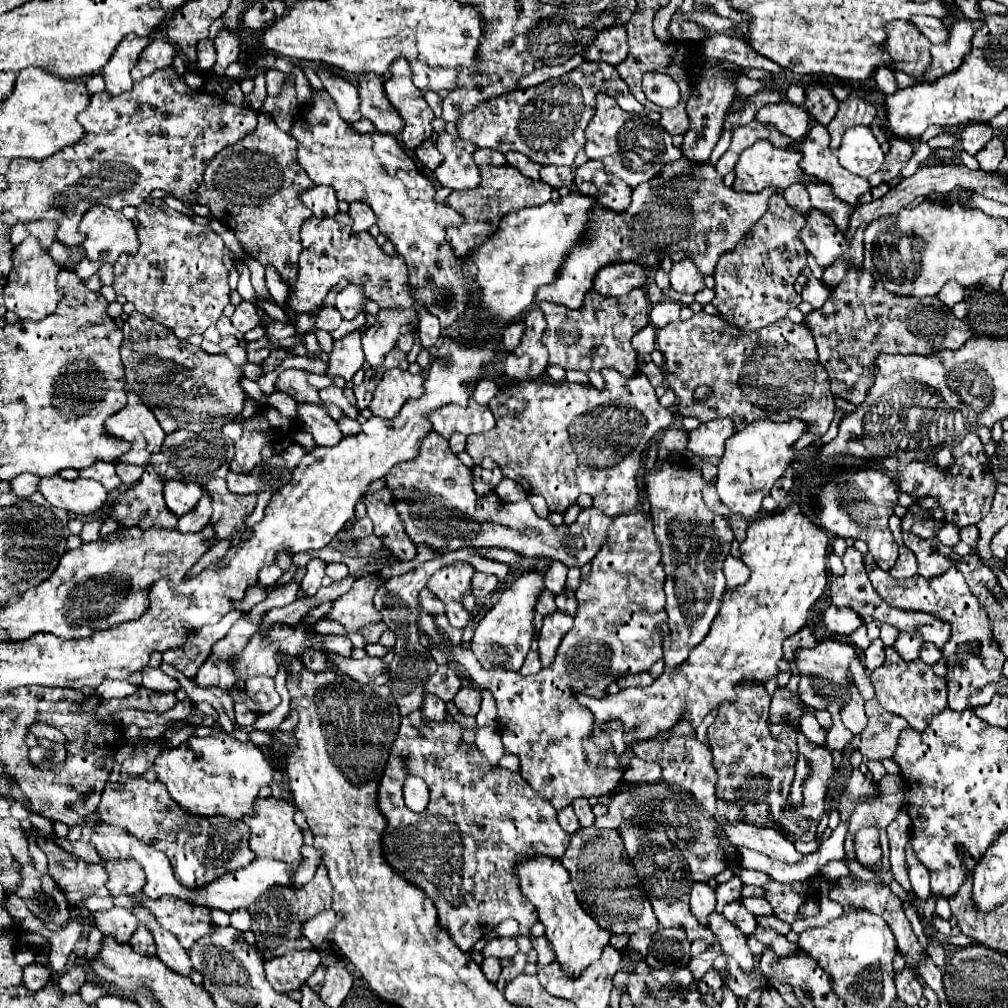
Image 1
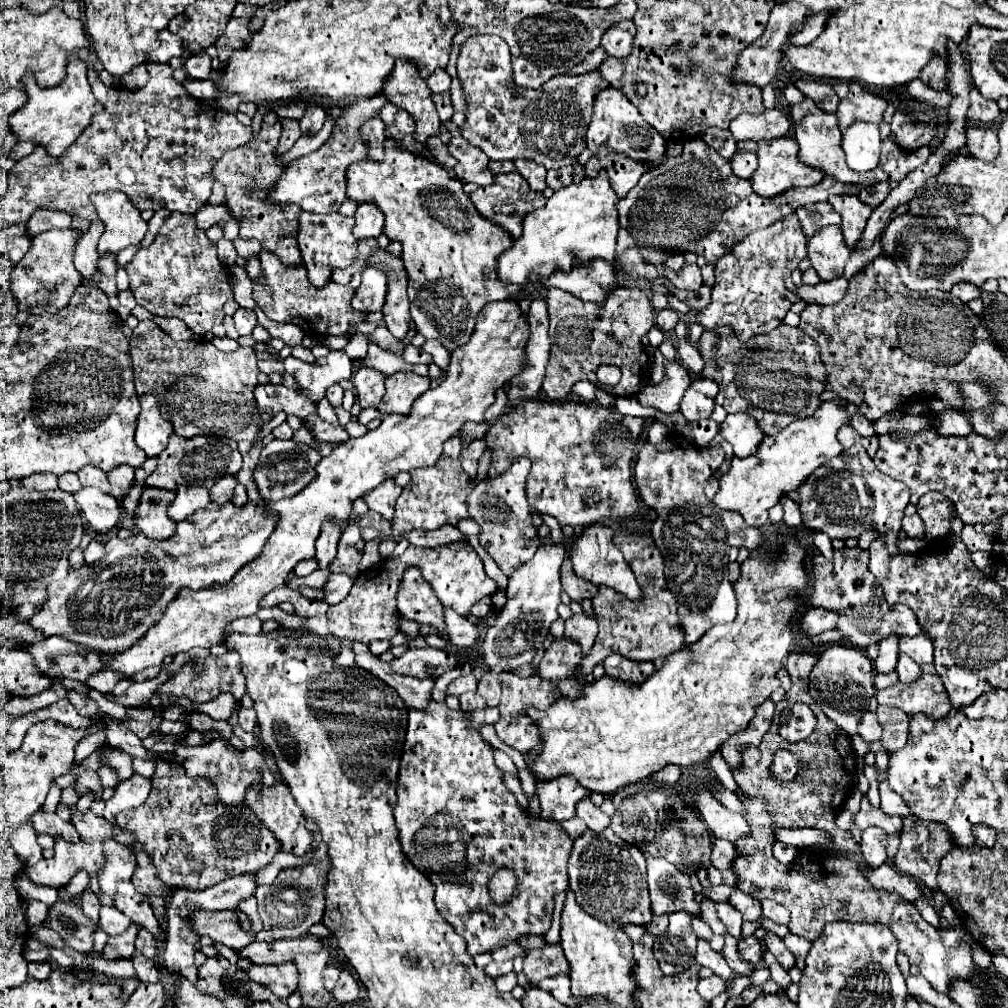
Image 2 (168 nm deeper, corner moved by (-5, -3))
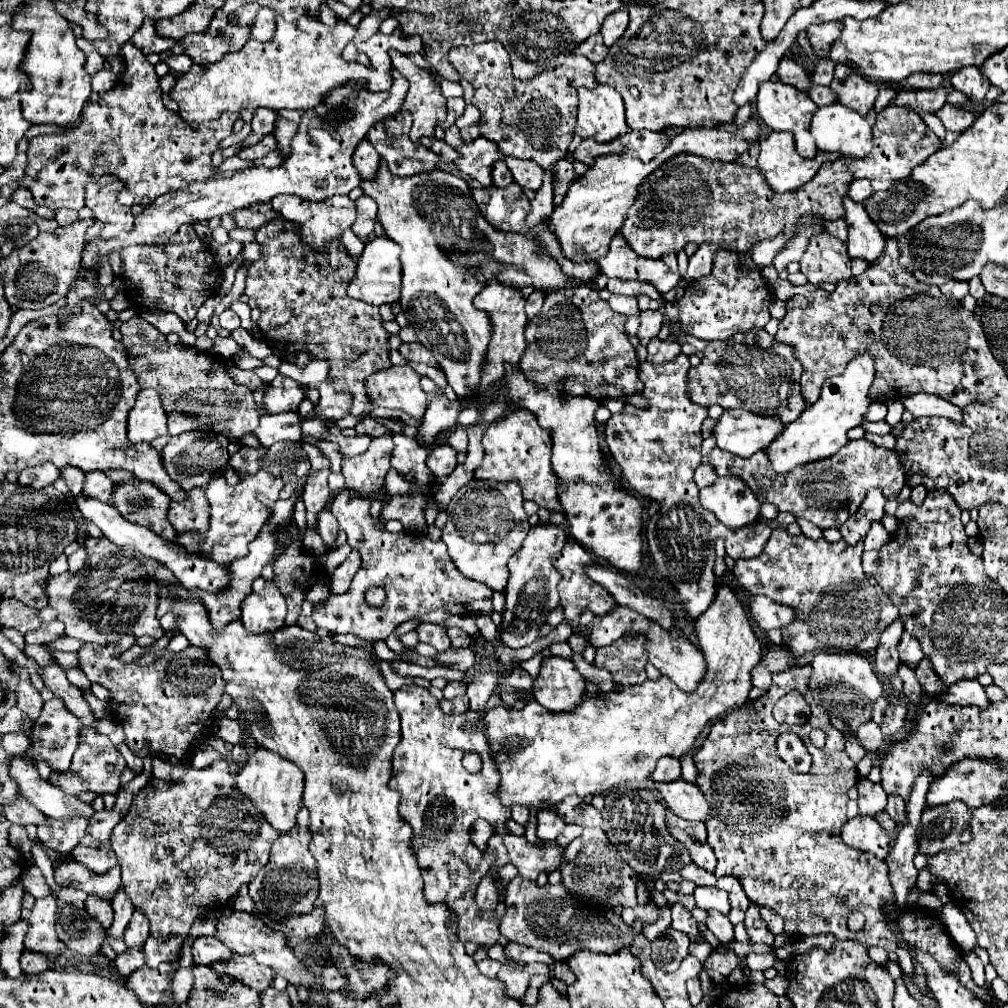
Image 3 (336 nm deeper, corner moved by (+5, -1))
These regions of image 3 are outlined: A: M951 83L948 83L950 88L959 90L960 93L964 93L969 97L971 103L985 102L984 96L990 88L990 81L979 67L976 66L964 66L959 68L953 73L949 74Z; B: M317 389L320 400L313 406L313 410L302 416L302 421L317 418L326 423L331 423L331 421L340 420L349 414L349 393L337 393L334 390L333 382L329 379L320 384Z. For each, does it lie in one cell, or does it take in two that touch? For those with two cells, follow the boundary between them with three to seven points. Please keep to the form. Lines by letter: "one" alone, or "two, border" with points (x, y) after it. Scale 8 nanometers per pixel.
A: one
B: one

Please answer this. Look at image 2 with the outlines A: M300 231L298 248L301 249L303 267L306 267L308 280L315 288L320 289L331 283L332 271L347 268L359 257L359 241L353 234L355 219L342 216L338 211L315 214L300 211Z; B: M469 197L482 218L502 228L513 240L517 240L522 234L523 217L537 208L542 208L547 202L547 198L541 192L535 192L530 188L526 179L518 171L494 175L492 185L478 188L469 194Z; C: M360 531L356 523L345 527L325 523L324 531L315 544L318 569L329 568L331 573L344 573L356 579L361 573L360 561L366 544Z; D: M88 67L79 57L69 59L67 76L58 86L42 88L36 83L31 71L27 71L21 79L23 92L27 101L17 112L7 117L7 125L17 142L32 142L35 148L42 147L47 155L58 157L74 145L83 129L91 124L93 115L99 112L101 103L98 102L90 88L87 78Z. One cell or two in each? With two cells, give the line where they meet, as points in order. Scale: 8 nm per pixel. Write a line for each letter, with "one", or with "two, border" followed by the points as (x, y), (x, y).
A: one
B: one
C: two, border (343, 527), (336, 544), (336, 553), (328, 565), (329, 567)
D: one

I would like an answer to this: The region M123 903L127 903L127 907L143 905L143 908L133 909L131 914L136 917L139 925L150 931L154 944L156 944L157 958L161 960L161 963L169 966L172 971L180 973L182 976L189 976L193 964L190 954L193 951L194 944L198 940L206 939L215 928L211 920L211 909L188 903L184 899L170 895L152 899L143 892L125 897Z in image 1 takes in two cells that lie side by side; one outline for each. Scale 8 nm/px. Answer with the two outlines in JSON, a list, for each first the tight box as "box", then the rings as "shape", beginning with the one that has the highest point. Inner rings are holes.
[{"box":[123,892,215,954],"shape":[[[141,892],[125,897],[123,903],[127,903],[127,907],[143,905],[162,928],[168,929],[177,937],[187,954],[191,954],[198,940],[206,939],[215,928],[211,920],[211,909],[174,896],[152,899]]]},{"box":[131,908,193,976],"shape":[[[136,908],[131,911],[139,925],[150,931],[154,944],[156,944],[156,956],[169,969],[182,976],[189,976],[192,969],[193,959],[190,954],[181,947],[177,937],[174,937],[168,929],[162,928],[146,908]]]}]

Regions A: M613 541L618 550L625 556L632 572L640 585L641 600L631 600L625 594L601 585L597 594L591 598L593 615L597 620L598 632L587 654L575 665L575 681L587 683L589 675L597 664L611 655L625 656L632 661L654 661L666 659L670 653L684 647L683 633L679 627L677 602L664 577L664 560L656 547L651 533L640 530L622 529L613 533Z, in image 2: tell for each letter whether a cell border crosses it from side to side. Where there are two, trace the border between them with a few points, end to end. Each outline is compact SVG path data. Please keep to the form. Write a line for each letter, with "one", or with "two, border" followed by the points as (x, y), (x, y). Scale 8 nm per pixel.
A: one

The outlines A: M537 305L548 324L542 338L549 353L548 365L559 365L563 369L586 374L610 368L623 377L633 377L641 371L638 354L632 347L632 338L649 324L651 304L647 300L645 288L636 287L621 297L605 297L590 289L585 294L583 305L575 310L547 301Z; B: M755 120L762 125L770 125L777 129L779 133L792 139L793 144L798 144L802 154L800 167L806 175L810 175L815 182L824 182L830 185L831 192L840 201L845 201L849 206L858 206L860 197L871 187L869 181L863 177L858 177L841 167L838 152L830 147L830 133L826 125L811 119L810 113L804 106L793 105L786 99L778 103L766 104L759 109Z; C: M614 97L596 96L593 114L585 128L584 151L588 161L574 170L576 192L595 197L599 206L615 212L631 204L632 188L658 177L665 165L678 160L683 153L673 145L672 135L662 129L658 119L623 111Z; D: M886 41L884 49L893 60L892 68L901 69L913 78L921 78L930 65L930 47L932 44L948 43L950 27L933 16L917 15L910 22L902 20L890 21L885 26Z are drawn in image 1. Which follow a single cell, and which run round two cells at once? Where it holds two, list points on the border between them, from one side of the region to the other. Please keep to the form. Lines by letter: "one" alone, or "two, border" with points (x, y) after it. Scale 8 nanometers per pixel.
A: one
B: two, border (811, 119), (807, 132), (797, 143)
C: two, border (588, 160), (596, 159), (608, 172), (618, 176), (631, 188)
D: two, border (909, 22), (921, 32), (932, 43)

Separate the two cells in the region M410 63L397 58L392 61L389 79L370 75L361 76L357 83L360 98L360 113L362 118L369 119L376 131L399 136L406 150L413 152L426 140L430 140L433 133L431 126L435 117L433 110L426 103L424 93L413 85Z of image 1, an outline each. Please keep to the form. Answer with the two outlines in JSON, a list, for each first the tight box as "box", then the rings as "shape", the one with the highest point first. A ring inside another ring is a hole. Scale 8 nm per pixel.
[{"box":[384,58,435,152],"shape":[[[403,58],[392,61],[389,79],[384,80],[384,91],[403,120],[399,139],[406,150],[413,152],[421,143],[430,140],[435,114],[426,103],[424,93],[413,85],[410,66]]]},{"box":[356,75,403,136],"shape":[[[374,75],[361,76],[356,83],[362,118],[369,119],[380,133],[399,136],[403,120],[386,97],[384,79]]]}]

